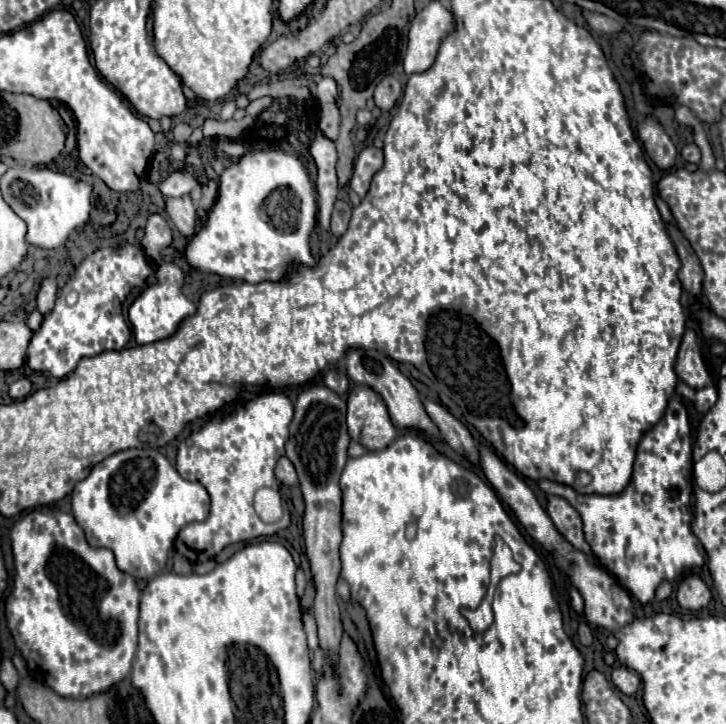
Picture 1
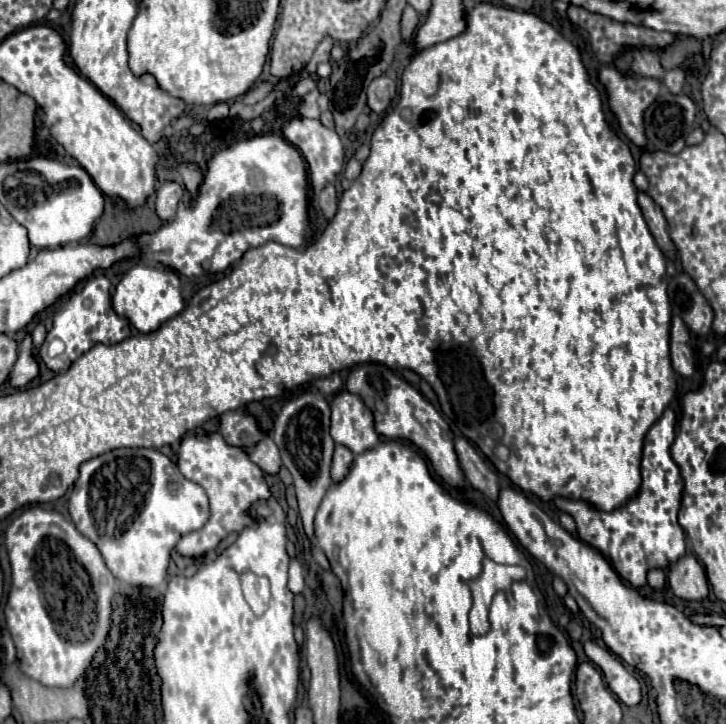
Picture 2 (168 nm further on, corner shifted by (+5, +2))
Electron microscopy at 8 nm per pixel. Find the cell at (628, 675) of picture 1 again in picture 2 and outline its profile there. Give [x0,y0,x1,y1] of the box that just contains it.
[584,640,642,706]

